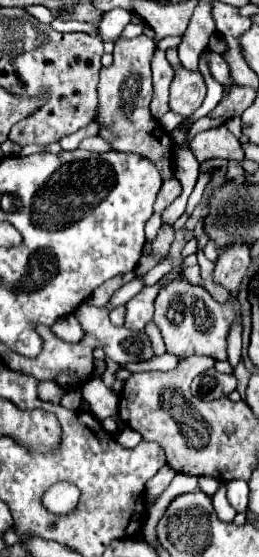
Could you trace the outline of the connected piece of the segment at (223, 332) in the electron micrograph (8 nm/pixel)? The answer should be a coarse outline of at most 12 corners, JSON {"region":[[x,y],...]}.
{"region":[[169,286],[153,322],[167,352],[227,360],[241,304]]}

